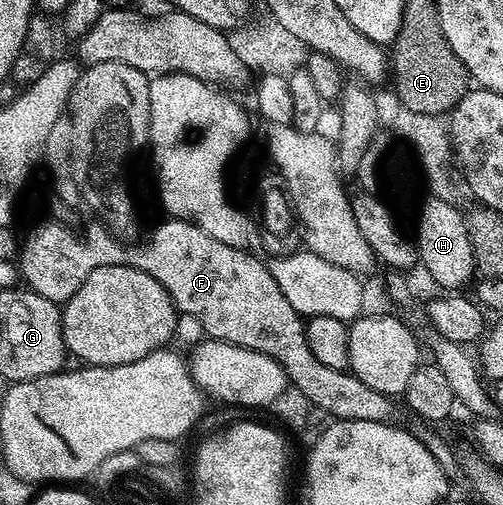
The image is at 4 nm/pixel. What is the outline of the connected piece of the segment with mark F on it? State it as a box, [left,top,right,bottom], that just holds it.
[17,217,396,423]

